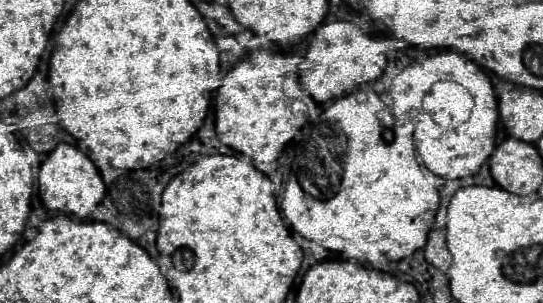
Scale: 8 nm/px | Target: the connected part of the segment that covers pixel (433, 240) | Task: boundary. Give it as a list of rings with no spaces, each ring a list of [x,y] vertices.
[[[431,230],[431,234],[427,236],[427,244],[425,244],[423,250],[425,250],[425,260],[431,266],[435,266],[435,268],[439,268],[443,272],[449,270],[449,266],[451,266],[451,254],[447,250],[445,236],[443,236],[441,230]]]

